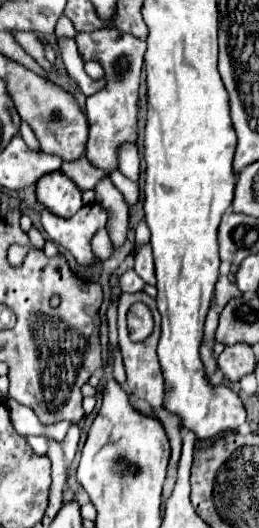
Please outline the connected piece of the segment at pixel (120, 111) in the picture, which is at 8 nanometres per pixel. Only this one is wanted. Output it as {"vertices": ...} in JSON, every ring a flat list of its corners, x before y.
{"vertices":[[95,30,95,32,77,32,75,36,79,54,83,62,95,60,105,70,105,86,87,98,87,118,89,118,89,142,87,142,87,160,111,174,119,168,119,148,127,142,137,144,137,102,139,102,139,82,143,72,143,54,147,44,133,34,121,30]]}

